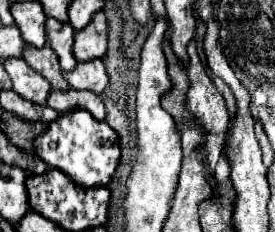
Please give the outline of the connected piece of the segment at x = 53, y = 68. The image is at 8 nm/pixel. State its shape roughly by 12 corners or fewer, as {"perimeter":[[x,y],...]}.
{"perimeter":[[26,44],[22,58],[50,82],[52,90],[70,88],[58,56],[48,44]]}

